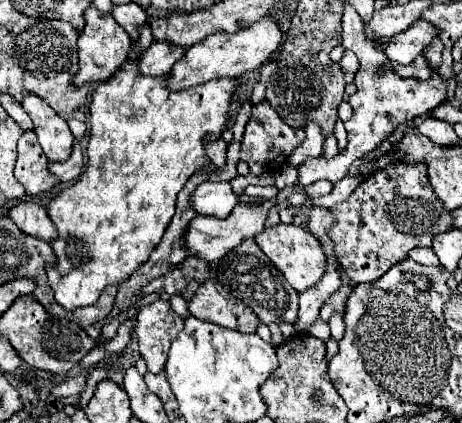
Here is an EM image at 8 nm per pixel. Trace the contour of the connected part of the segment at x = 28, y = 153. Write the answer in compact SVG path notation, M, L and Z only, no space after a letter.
M32 131L24 133L18 141L18 163L16 163L16 179L24 185L26 195L38 197L42 193L50 193L60 185L48 173L48 159L42 153L42 147Z

